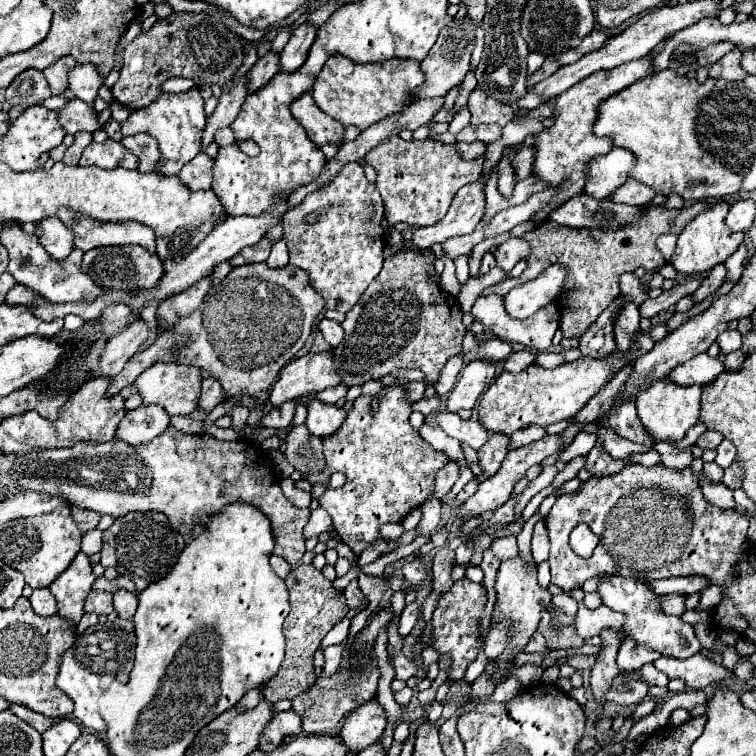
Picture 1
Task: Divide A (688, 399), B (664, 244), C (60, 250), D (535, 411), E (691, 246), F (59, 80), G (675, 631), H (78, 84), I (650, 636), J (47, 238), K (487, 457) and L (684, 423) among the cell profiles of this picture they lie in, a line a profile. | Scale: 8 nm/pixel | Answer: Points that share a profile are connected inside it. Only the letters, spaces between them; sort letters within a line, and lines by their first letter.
A L
B
C J
D
E
F
G I
H
K

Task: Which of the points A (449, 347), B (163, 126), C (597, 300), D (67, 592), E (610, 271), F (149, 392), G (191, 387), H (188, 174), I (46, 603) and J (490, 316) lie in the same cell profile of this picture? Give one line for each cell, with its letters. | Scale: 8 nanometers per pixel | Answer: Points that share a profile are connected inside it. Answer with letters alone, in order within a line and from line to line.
A
B
C E
D
F G
H
I
J

